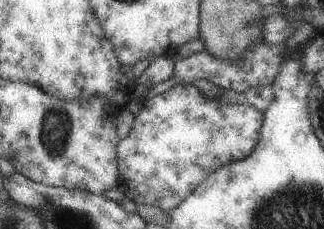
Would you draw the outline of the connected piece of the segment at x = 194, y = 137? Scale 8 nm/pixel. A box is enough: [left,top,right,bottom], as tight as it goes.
[116,83,264,213]

